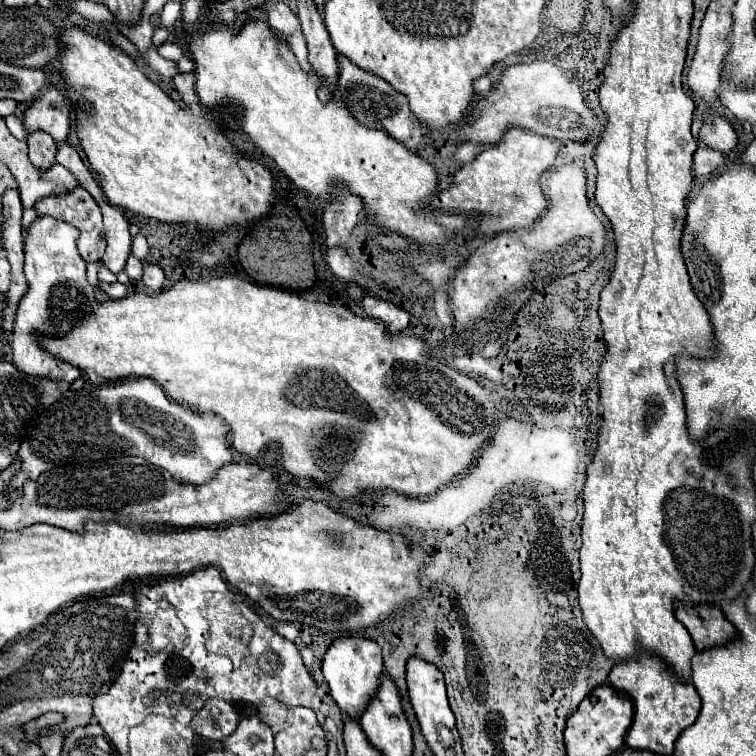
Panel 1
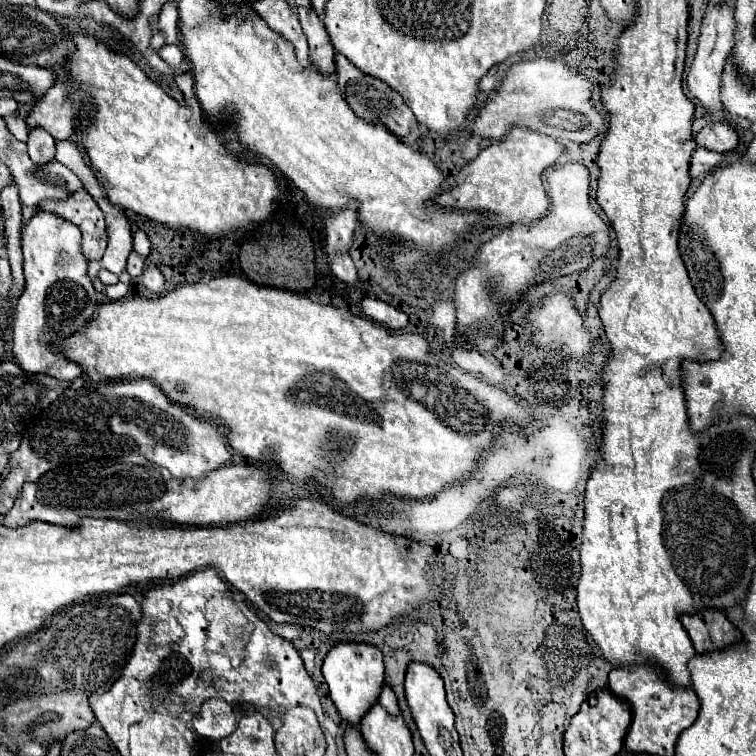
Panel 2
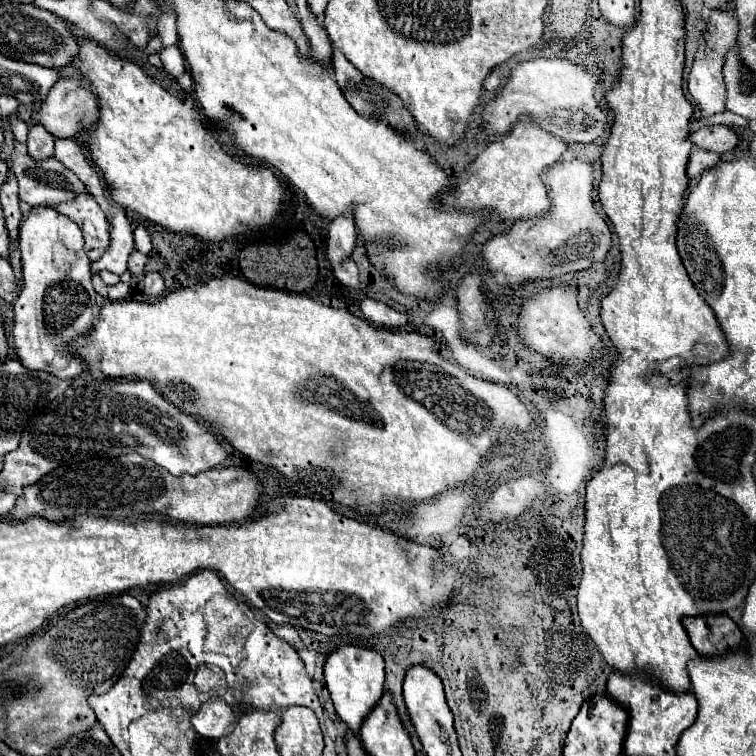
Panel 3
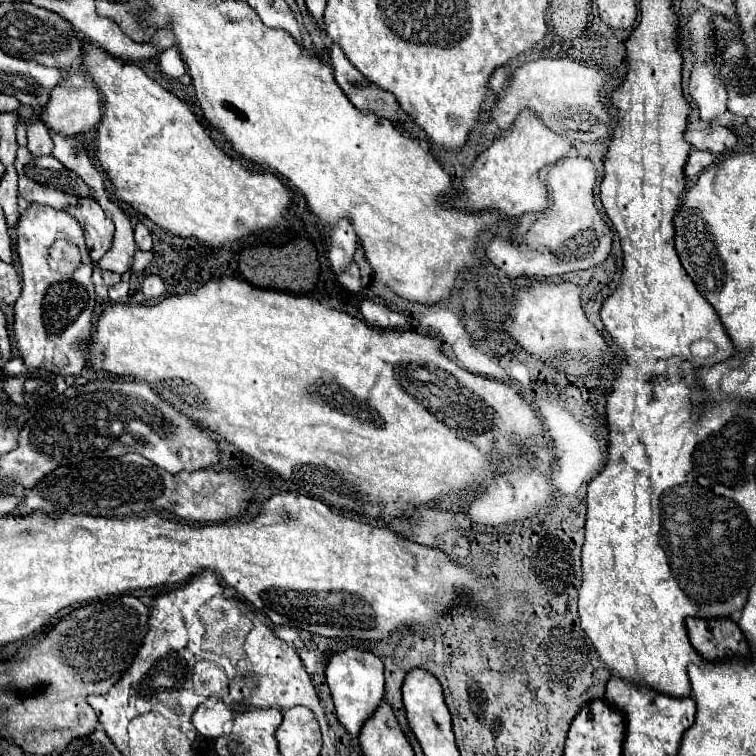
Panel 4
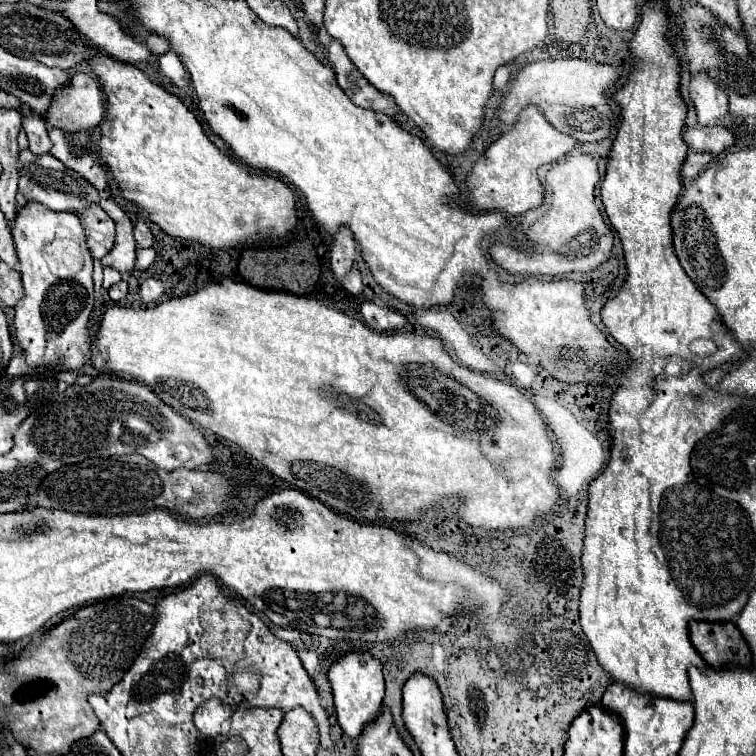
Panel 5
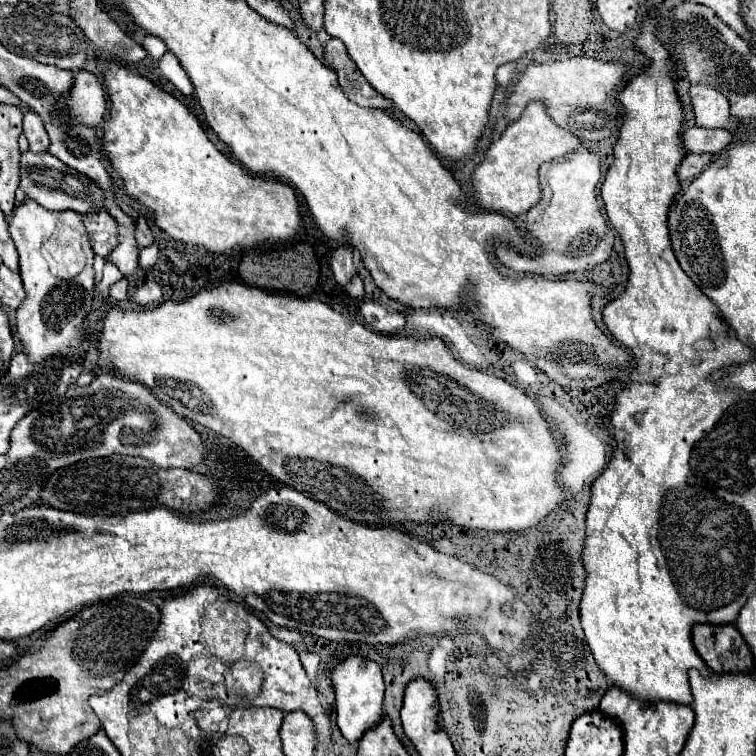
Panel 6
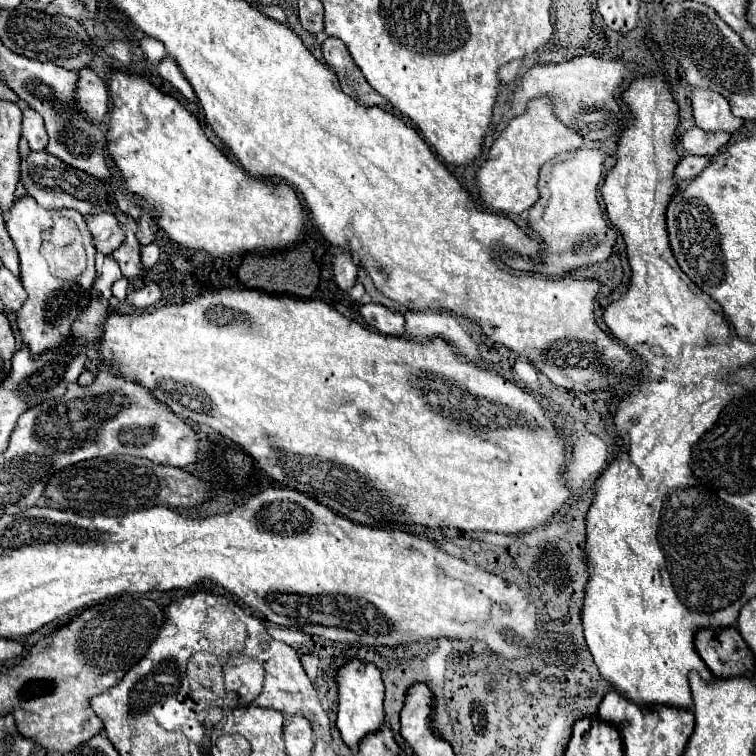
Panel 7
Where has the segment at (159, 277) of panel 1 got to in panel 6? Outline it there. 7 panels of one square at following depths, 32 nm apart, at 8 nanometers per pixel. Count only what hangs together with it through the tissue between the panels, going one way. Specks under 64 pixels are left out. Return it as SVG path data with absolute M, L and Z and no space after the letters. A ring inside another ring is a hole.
M148 280L146 284L142 284L134 298L134 302L138 302L140 306L150 306L150 304L156 304L162 300L162 286L156 282L156 280Z

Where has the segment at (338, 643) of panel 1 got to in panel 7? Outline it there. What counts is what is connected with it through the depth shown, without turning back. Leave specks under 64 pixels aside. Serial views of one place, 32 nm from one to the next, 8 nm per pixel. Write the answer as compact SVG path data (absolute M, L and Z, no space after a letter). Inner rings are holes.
M358 658L348 660L344 666L336 670L336 684L338 684L338 720L336 726L344 738L344 742L350 748L356 748L360 740L376 732L384 722L384 684L380 678L380 668L376 668L372 662L362 662Z

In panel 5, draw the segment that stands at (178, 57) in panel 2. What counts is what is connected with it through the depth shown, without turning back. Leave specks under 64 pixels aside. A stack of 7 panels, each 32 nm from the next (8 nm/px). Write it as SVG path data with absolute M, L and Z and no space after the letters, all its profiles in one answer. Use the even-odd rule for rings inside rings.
M174 50L164 52L164 54L158 58L158 62L160 62L160 70L162 70L162 74L164 74L166 78L170 78L170 80L172 80L178 88L182 88L184 92L190 90L190 82L184 80L186 70L184 70L184 66L180 64L180 58L178 58L178 54L176 54Z

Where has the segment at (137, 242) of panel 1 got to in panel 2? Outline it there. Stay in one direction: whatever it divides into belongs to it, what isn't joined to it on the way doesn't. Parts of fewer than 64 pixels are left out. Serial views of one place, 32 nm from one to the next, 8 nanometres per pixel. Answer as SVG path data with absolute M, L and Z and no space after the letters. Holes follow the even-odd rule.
M138 230L134 234L134 252L142 258L146 258L150 254L150 242L148 242L148 236L142 230Z

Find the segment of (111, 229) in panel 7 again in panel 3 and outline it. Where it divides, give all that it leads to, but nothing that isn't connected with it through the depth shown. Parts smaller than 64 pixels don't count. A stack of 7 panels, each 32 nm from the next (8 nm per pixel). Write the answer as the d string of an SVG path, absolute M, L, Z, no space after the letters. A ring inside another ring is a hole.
M78 194L74 200L64 204L46 204L48 208L68 216L76 222L84 234L84 250L90 260L100 260L108 248L110 224L90 194Z

